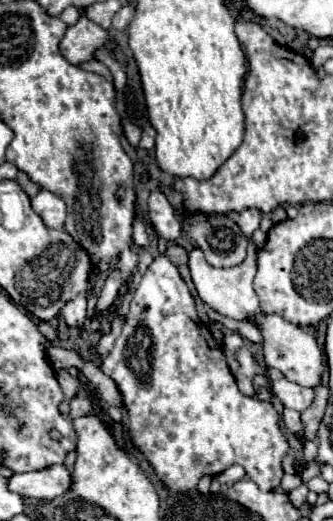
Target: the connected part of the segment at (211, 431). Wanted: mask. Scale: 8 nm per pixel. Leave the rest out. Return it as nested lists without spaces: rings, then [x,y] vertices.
[[[163,254],[157,256],[157,258],[151,262],[151,266],[147,268],[147,272],[143,274],[143,278],[141,278],[141,282],[139,282],[139,286],[137,286],[137,290],[135,290],[135,294],[133,294],[133,298],[131,298],[131,306],[129,306],[129,312],[127,312],[125,320],[127,320],[127,324],[125,324],[121,336],[115,340],[115,348],[113,348],[113,350],[107,354],[107,358],[103,360],[101,370],[103,370],[103,374],[107,374],[109,378],[113,378],[113,380],[117,382],[117,388],[119,388],[119,392],[121,392],[121,396],[123,396],[123,404],[125,404],[127,414],[129,414],[129,432],[131,432],[131,438],[133,438],[135,446],[137,446],[137,448],[145,454],[145,458],[151,462],[151,466],[155,468],[155,472],[157,472],[157,476],[161,478],[161,482],[163,482],[167,488],[175,490],[175,492],[189,492],[189,490],[193,490],[193,488],[197,486],[197,482],[201,480],[201,476],[205,476],[205,474],[217,476],[219,472],[223,472],[223,470],[229,468],[231,464],[239,464],[239,466],[245,468],[245,474],[247,474],[261,490],[277,490],[279,484],[281,484],[281,478],[283,478],[283,474],[285,474],[281,462],[283,462],[285,454],[289,452],[289,444],[287,444],[287,440],[285,440],[285,436],[283,436],[283,432],[281,432],[281,428],[279,428],[279,414],[275,412],[273,404],[261,402],[261,400],[257,400],[257,398],[247,398],[247,396],[243,396],[243,394],[239,392],[239,388],[237,388],[237,384],[235,384],[235,378],[233,378],[233,374],[231,374],[231,370],[229,370],[229,366],[227,366],[227,362],[225,362],[225,356],[223,356],[221,346],[213,340],[213,336],[211,336],[211,332],[209,332],[209,326],[205,326],[205,324],[201,322],[201,318],[197,316],[195,300],[193,300],[191,292],[189,292],[187,284],[183,282],[183,278],[179,276],[175,264],[171,264],[171,260],[169,260],[167,256],[163,256]]]

